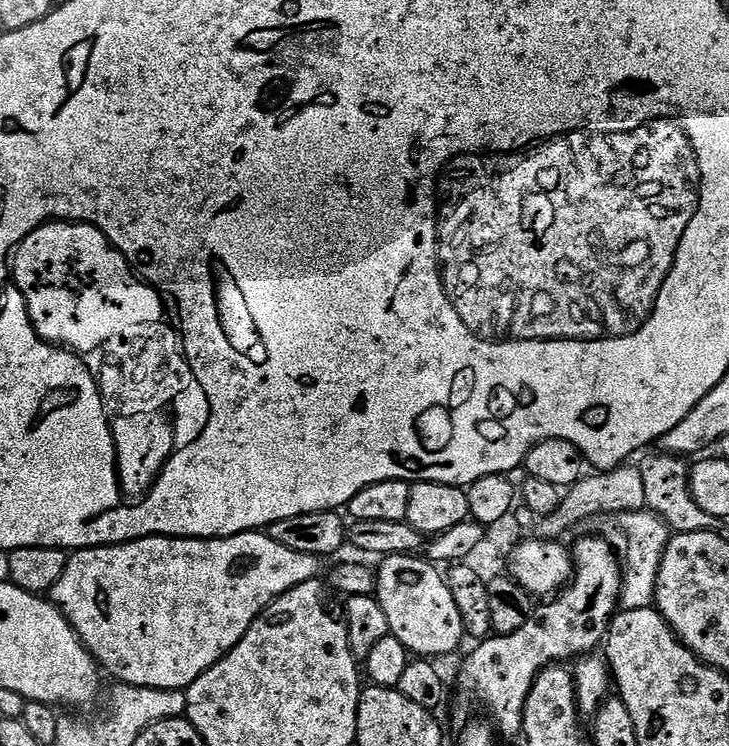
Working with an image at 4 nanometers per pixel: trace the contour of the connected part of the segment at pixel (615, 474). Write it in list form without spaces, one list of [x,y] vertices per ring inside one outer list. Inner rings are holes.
[[[623,464],[606,473],[585,475],[569,487],[554,513],[543,517],[538,524],[543,539],[559,539],[576,524],[600,514],[619,515],[621,512],[638,512],[646,508],[642,472],[639,465]]]

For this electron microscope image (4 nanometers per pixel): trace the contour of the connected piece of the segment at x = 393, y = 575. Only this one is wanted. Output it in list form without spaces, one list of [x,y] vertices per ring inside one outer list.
[[[416,554],[386,556],[376,572],[376,601],[386,614],[388,631],[416,658],[448,656],[466,640],[462,615],[445,580],[445,573],[435,563]]]

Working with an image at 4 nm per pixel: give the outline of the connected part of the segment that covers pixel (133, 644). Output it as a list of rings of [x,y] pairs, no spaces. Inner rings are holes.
[[[263,531],[243,532],[237,536],[222,536],[215,540],[190,540],[183,536],[147,536],[141,540],[128,540],[125,544],[107,544],[101,548],[81,548],[73,551],[66,562],[66,570],[62,570],[62,578],[52,587],[50,599],[60,613],[70,622],[70,626],[78,634],[78,638],[88,647],[88,653],[94,657],[105,673],[113,676],[113,681],[122,684],[133,684],[139,688],[165,688],[166,690],[186,690],[203,674],[210,670],[234,647],[250,630],[264,609],[286,594],[294,586],[304,584],[307,580],[317,579],[321,574],[321,557],[310,554],[298,554],[298,550],[290,550],[290,546],[282,546],[282,542],[274,542]]]

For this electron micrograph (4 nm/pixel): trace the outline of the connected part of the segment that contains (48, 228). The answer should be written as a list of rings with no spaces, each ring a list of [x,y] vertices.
[[[49,222],[43,224],[41,228],[35,228],[20,244],[19,248],[15,249],[14,259],[11,261],[10,267],[12,269],[12,279],[16,281],[18,290],[24,296],[24,301],[28,307],[28,316],[32,319],[34,330],[43,340],[48,341],[49,344],[63,346],[77,354],[89,354],[88,352],[99,353],[104,345],[107,344],[108,340],[114,338],[114,334],[122,334],[122,330],[127,330],[130,326],[134,326],[137,330],[144,330],[144,328],[158,323],[163,316],[166,316],[164,297],[152,285],[147,284],[145,280],[140,279],[133,272],[132,265],[129,264],[128,259],[104,237],[102,230],[98,230],[92,224]]]

